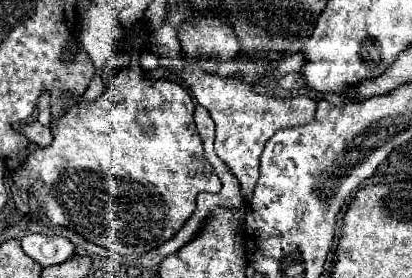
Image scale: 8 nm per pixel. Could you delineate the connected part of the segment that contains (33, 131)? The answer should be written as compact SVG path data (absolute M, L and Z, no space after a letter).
M38 121L26 124L20 132L25 135L31 143L39 146L48 146L53 140L50 128L43 126Z

